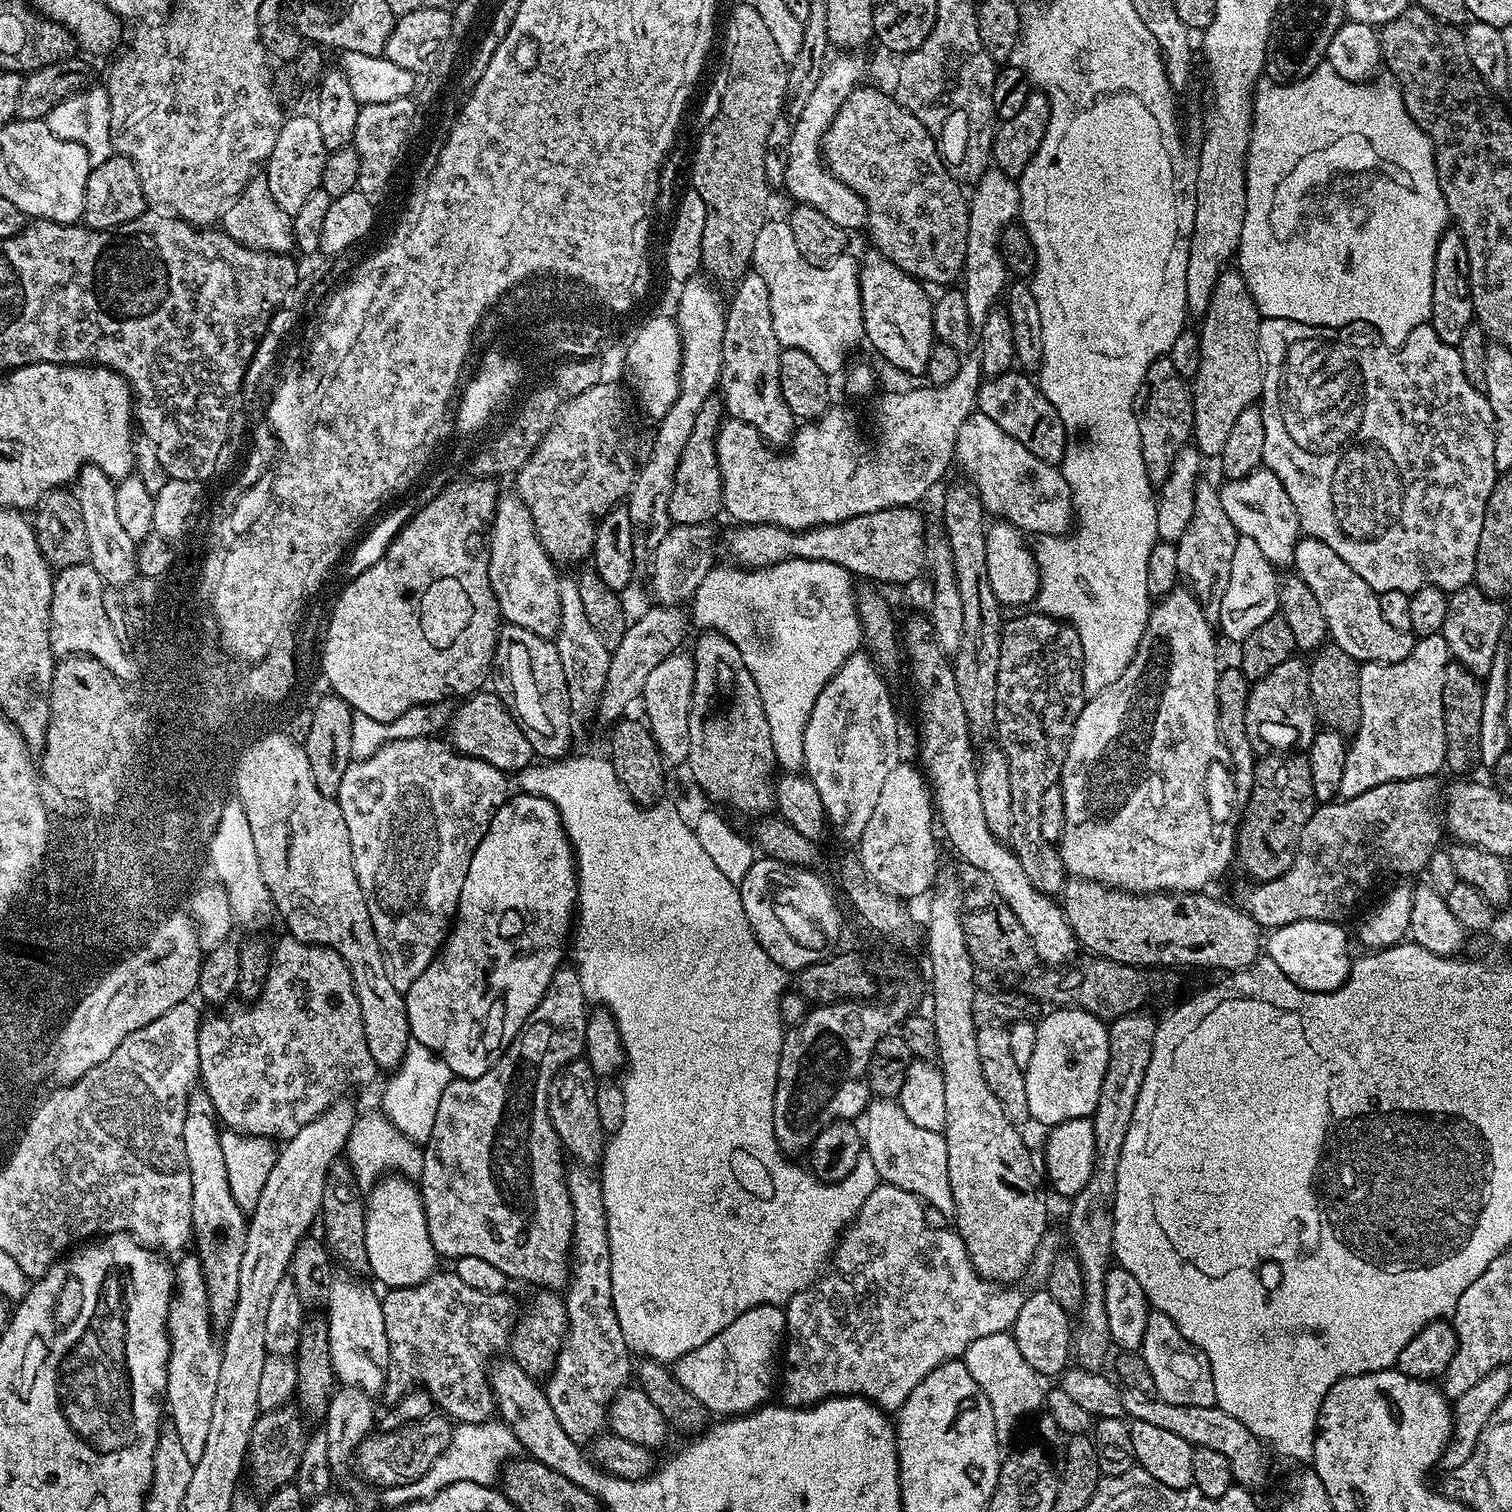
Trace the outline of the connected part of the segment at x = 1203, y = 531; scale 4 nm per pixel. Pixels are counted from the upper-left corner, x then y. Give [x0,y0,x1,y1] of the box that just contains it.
[1175,478,1238,618]

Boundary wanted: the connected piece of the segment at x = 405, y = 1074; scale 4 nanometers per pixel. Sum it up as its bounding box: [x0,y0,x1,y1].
[382,1039,454,1144]

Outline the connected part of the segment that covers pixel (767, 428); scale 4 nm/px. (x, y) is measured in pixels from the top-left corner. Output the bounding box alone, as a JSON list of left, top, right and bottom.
[719,270,794,445]

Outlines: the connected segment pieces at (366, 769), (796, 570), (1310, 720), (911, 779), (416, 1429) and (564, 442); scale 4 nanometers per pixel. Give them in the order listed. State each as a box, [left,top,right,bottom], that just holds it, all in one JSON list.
[[335,736,510,993],[690,557,864,770],[1246,658,1318,750],[858,762,940,898],[354,1414,453,1489],[515,382,638,565]]

